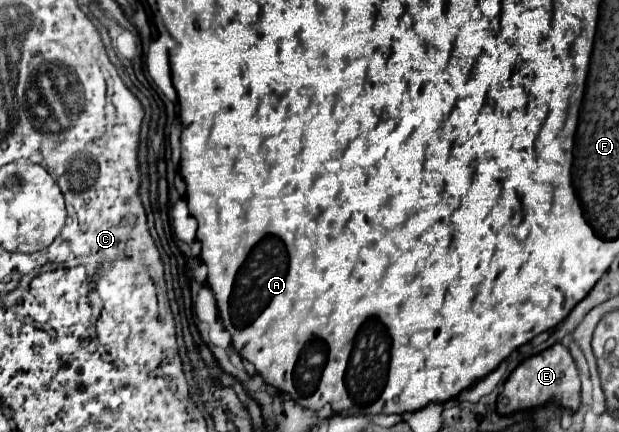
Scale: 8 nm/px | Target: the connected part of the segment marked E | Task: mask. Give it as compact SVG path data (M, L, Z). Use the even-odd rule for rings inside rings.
M555 343L553 347L541 351L539 355L527 357L523 363L519 363L513 369L513 373L503 385L503 391L497 397L497 411L501 415L509 415L519 409L543 405L545 401L551 401L551 399L575 411L579 407L579 391L581 391L581 383L579 383L577 367L571 353L563 343ZM527 393L533 393L533 395L527 395Z

